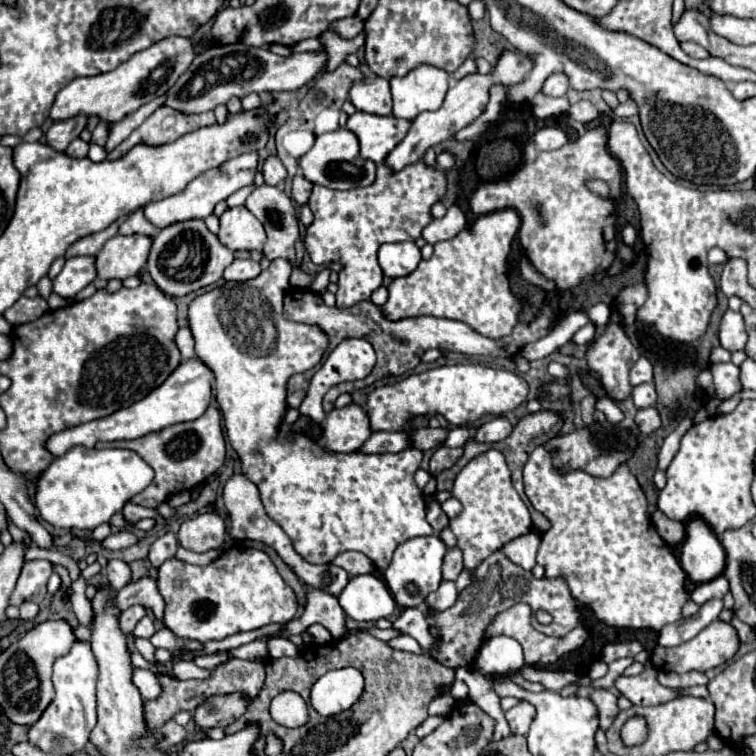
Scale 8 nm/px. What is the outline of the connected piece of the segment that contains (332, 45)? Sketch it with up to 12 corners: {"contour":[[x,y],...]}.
{"contour":[[333,32],[321,36],[329,62],[335,70],[349,54],[365,44],[365,32],[355,40],[343,40]]}

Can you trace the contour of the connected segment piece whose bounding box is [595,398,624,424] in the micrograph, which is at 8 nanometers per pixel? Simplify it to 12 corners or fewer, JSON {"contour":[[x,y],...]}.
{"contour":[[597,398],[595,408],[607,416],[617,414],[617,424],[624,418],[611,398]]}

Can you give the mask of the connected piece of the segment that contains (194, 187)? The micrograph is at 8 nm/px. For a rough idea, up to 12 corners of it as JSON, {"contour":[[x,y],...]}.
{"contour":[[241,154],[145,206],[159,226],[207,218],[251,186],[257,154]]}

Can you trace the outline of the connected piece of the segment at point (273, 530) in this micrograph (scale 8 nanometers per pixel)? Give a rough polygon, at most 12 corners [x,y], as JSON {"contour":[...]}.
{"contour":[[233,474],[223,488],[231,538],[259,540],[283,558],[305,586],[339,596],[349,582],[333,564],[311,564],[263,510],[257,484]]}

